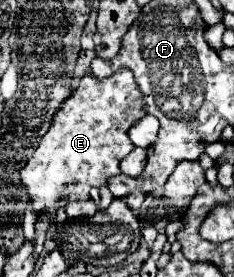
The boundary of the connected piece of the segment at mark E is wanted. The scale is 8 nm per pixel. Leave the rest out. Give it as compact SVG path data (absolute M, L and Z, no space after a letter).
M118 70L102 82L92 78L92 74L80 78L78 88L62 104L50 130L42 136L32 158L20 170L28 196L44 208L66 196L86 198L90 196L90 188L106 186L110 176L120 174L120 160L134 148L126 132L142 116L146 116L142 94L130 70Z

